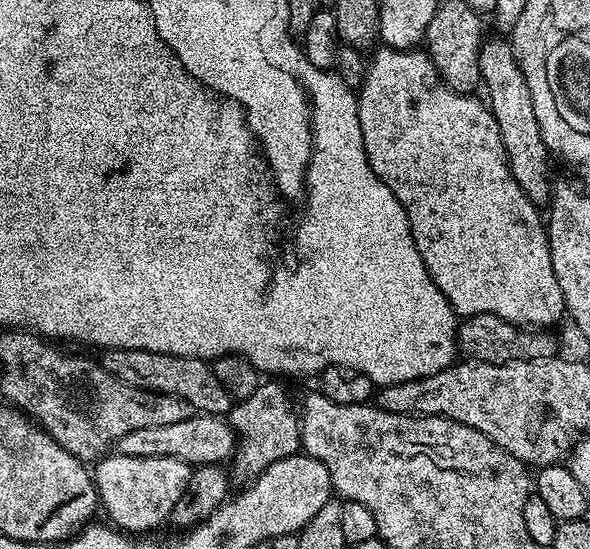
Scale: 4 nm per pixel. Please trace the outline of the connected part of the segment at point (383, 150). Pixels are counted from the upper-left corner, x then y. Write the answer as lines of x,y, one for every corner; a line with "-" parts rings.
380,47
372,55
358,90
358,119
366,159
374,175
402,203
430,279
464,317
489,313
512,325
552,327
565,312
562,287
558,287
554,263
550,263
548,230
541,210
510,175
502,135
498,135
498,123
487,104
481,98
479,101
479,96
455,93
444,84
427,52
419,48

